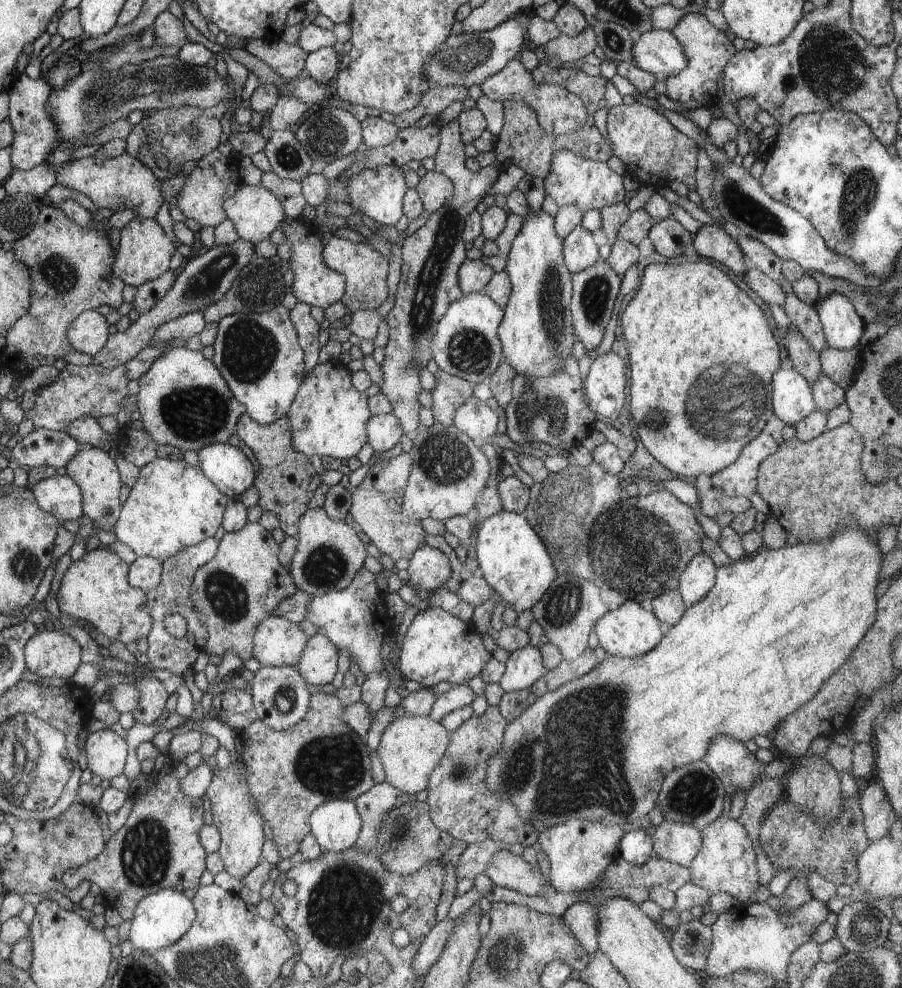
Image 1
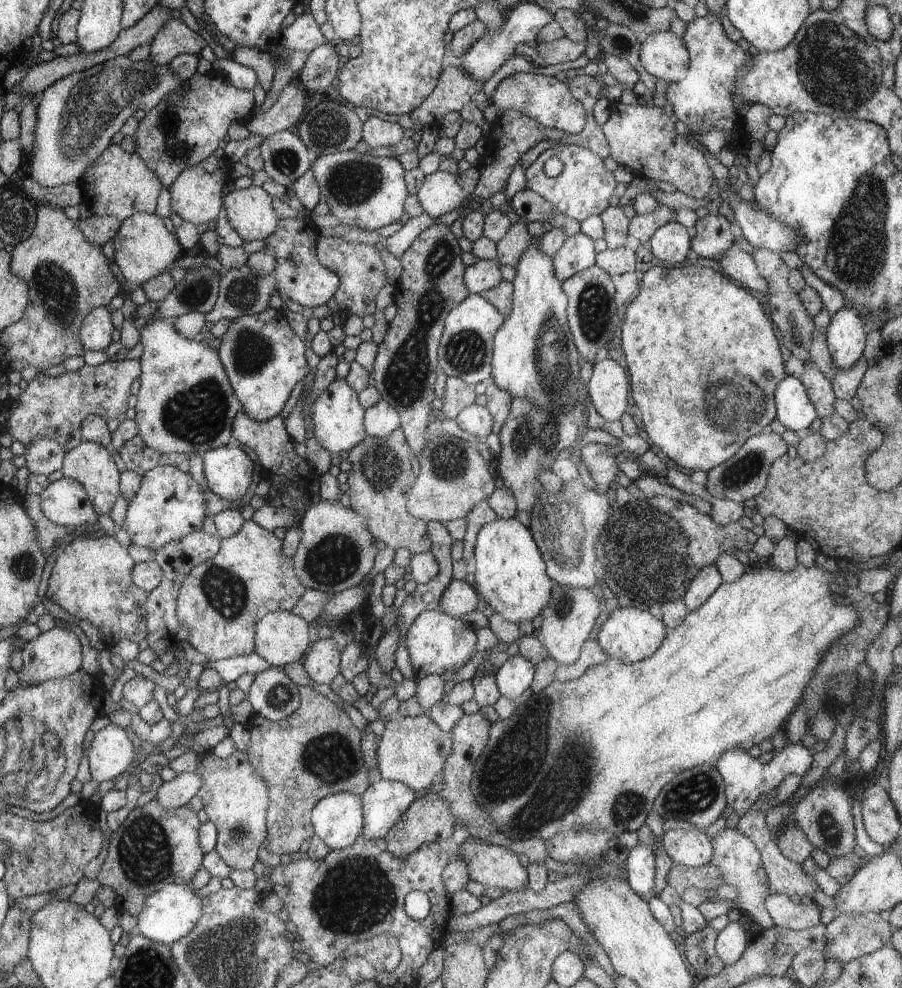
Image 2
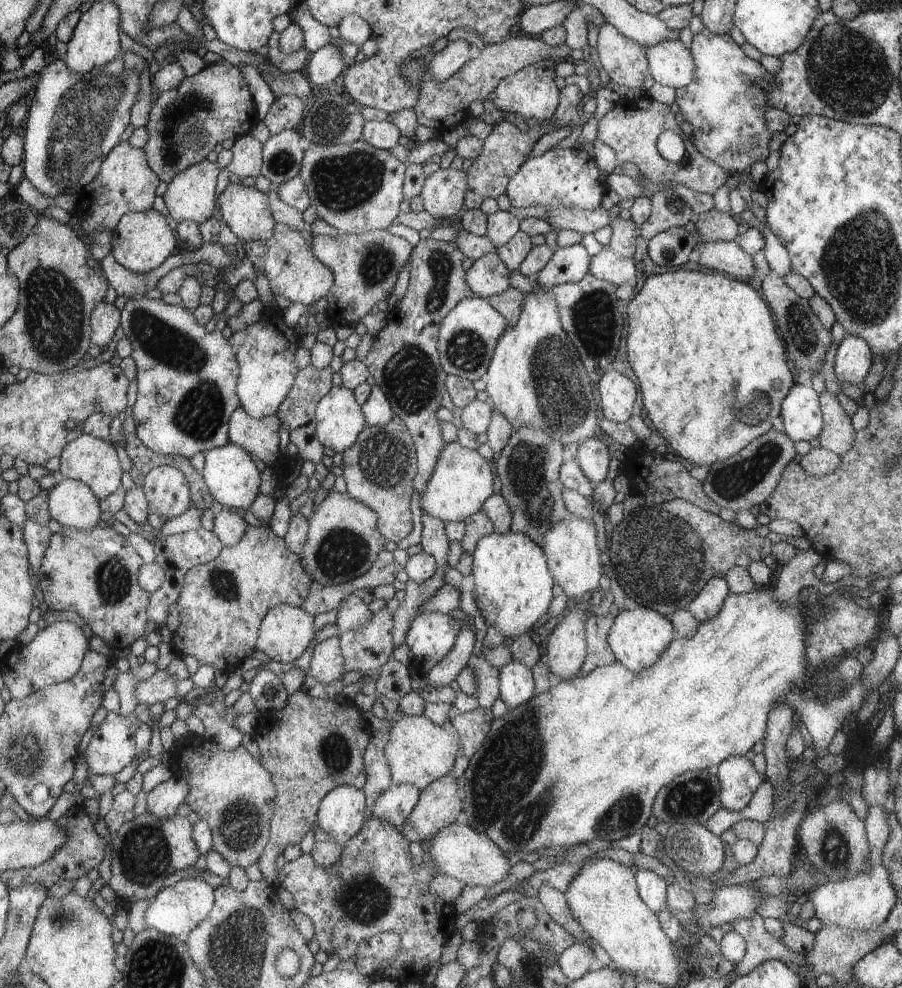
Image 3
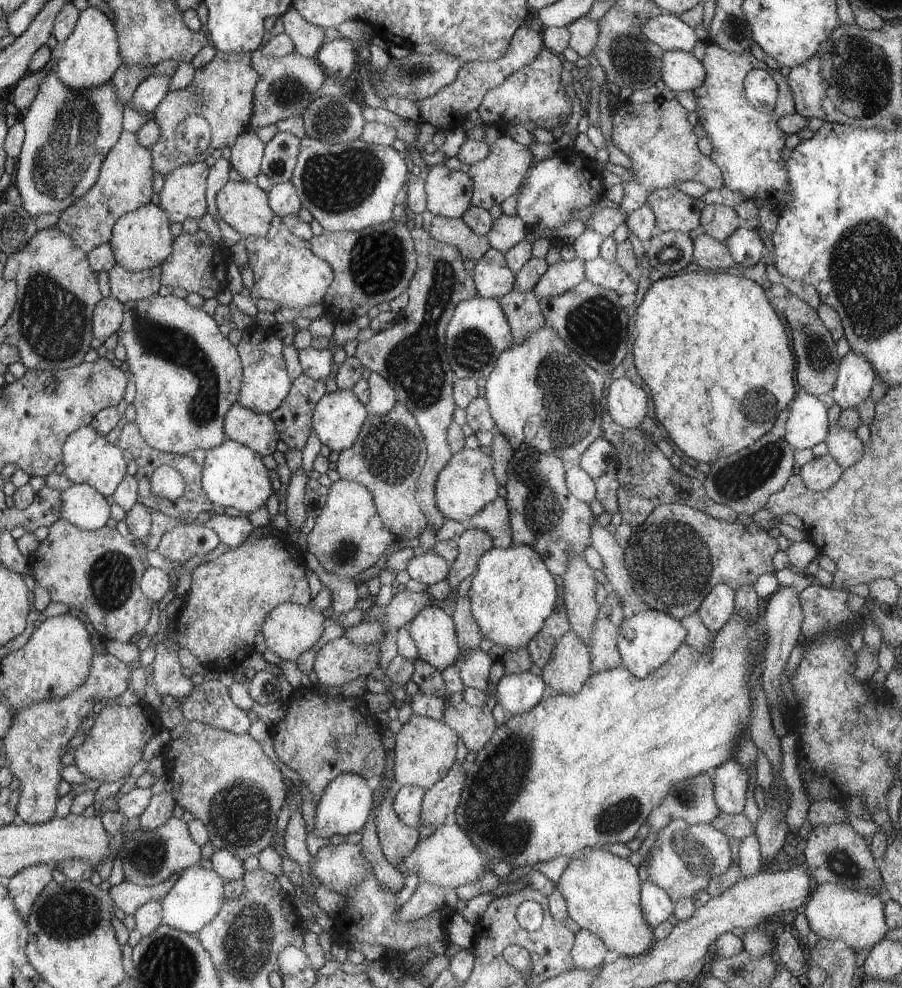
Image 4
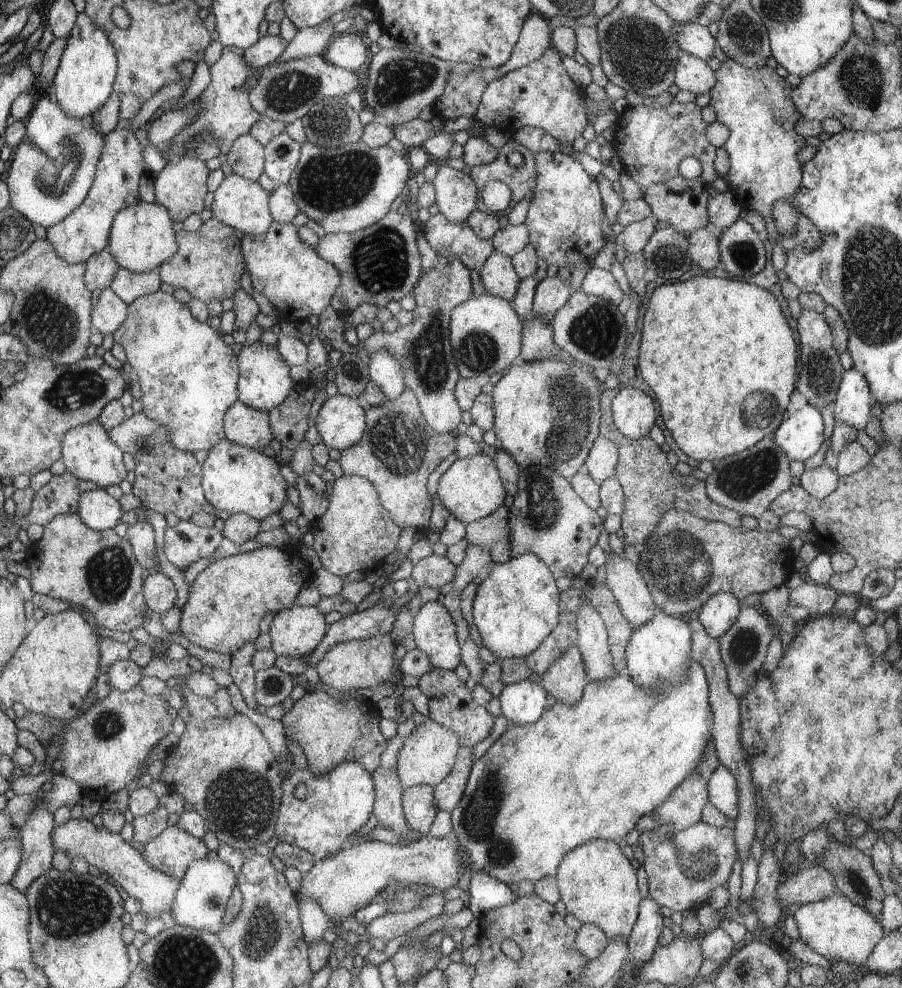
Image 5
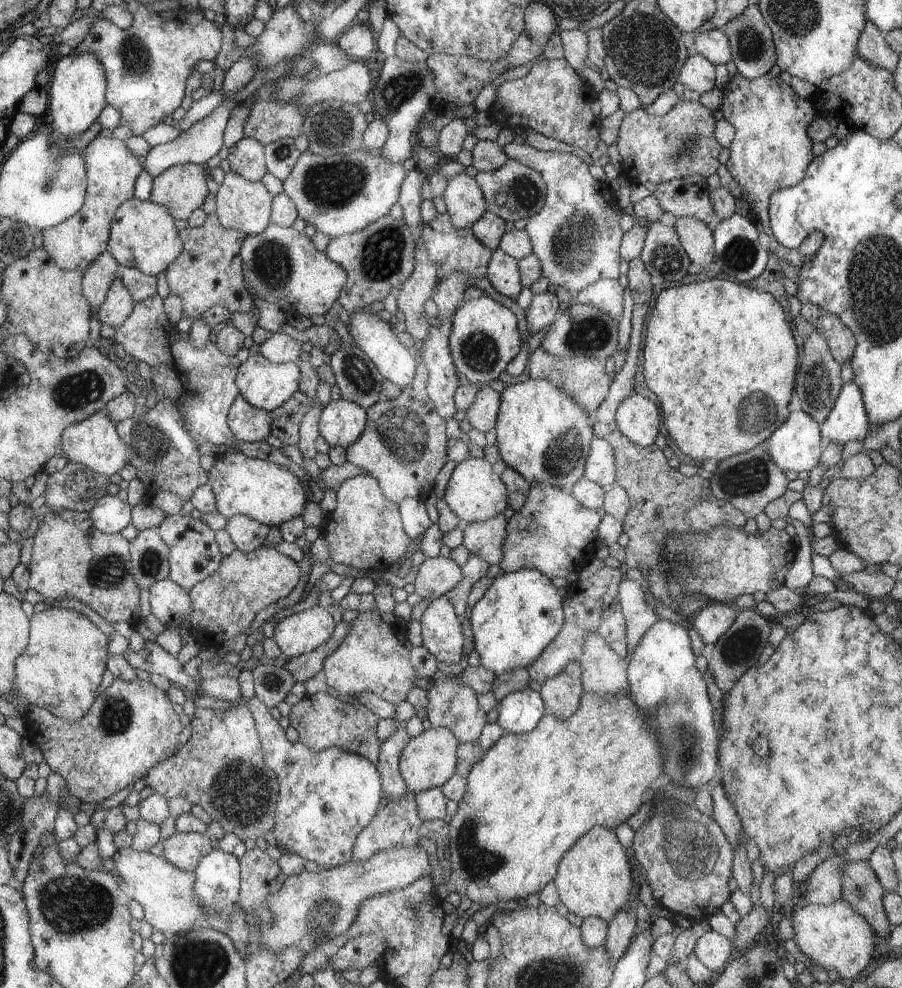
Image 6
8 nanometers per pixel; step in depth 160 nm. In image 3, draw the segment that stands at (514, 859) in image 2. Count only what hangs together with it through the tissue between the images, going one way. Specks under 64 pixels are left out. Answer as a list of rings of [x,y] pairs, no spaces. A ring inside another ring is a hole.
[[[452,824],[444,828],[438,835],[430,840],[430,856],[440,868],[440,874],[456,878],[465,886],[479,885],[490,889],[495,884],[504,881],[512,868],[509,864],[507,854],[499,849],[485,833],[476,831],[471,825]]]

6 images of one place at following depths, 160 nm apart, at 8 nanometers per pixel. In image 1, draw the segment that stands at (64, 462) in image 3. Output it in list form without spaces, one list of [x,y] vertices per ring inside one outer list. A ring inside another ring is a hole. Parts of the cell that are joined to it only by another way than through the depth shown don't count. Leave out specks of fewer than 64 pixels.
[[[90,446],[80,449],[80,452],[65,464],[67,475],[72,477],[83,491],[83,514],[91,518],[95,526],[111,532],[121,516],[118,494],[122,488],[122,474],[118,474],[119,468],[116,468],[116,465],[104,449]]]

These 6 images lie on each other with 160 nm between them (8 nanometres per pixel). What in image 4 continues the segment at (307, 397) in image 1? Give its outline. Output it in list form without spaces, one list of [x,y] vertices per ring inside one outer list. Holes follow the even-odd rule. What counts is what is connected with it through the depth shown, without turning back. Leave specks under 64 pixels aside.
[[[337,390],[315,404],[312,429],[322,445],[338,453],[351,448],[368,420],[364,404],[352,390]]]

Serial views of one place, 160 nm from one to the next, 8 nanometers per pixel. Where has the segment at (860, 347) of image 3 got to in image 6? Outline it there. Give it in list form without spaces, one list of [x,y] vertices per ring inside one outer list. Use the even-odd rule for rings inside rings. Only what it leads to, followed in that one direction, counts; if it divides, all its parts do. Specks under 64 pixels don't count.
[[[848,382],[843,385],[826,421],[820,425],[822,437],[826,442],[845,446],[850,440],[862,442],[869,430],[868,412],[860,386],[856,382]]]

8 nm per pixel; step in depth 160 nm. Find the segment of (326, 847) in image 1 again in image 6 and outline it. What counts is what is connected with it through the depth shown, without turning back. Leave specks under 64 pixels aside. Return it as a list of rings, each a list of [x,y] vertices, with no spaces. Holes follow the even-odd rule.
[[[258,696],[248,702],[262,738],[267,765],[280,782],[279,808],[272,832],[277,847],[283,853],[293,853],[304,861],[331,868],[352,859],[352,850],[360,832],[375,819],[382,802],[378,766],[367,757],[346,752],[342,748],[312,752],[302,742],[290,742],[279,720],[272,718],[269,709]]]

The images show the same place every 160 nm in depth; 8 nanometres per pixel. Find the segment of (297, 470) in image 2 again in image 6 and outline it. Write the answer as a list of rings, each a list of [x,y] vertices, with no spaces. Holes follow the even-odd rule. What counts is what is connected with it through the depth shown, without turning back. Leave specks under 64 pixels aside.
[[[242,394],[230,410],[229,424],[235,438],[244,442],[260,442],[270,434],[270,426],[274,426],[274,418],[270,412],[255,408],[244,400]]]

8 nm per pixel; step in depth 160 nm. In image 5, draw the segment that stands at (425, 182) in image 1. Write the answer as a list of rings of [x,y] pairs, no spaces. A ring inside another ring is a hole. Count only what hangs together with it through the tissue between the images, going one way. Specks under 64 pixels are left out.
[[[442,165],[432,184],[439,212],[451,223],[466,221],[478,208],[481,194],[470,174]]]

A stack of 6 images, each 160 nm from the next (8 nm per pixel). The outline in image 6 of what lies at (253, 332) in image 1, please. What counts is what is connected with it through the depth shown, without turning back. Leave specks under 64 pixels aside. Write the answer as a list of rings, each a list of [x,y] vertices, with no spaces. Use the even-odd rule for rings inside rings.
[[[258,353],[240,368],[240,391],[255,408],[274,411],[298,390],[300,370],[296,363],[272,363]]]

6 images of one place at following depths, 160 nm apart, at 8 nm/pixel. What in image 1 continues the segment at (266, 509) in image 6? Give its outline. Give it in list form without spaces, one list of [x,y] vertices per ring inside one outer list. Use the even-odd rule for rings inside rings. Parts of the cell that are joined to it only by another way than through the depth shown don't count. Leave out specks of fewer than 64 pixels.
[[[216,443],[198,452],[200,468],[221,493],[235,499],[254,482],[252,462],[230,443]]]

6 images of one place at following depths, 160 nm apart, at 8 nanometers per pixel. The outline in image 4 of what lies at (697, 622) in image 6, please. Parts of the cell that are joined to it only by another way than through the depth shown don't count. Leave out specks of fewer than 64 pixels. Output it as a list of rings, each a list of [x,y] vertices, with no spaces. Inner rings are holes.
[[[716,584],[702,600],[696,614],[706,629],[714,634],[727,624],[736,612],[735,591],[728,584]]]

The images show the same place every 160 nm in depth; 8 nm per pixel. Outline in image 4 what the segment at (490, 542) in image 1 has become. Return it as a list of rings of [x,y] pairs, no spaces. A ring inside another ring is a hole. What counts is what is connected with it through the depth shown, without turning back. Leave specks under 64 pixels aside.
[[[531,545],[492,546],[482,554],[467,598],[482,635],[498,647],[525,648],[556,608],[556,582],[543,557]]]

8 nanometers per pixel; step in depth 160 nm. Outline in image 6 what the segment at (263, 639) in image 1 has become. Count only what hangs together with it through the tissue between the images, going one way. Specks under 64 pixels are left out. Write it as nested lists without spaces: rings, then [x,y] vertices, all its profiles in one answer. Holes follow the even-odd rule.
[[[317,603],[278,622],[273,640],[288,658],[298,657],[328,643],[335,633],[336,624],[329,610]]]

